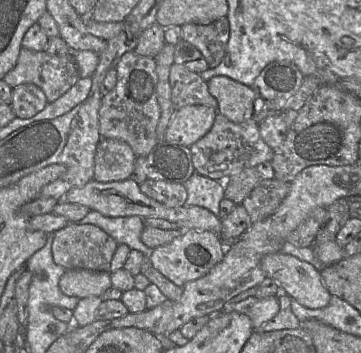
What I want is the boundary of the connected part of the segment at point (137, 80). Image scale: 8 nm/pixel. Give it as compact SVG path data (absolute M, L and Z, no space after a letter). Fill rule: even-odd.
M129 51L122 55L115 70L116 85L101 99L98 113L99 134L102 139L121 140L131 147L136 156L146 157L158 143L156 128L160 107L155 60Z

